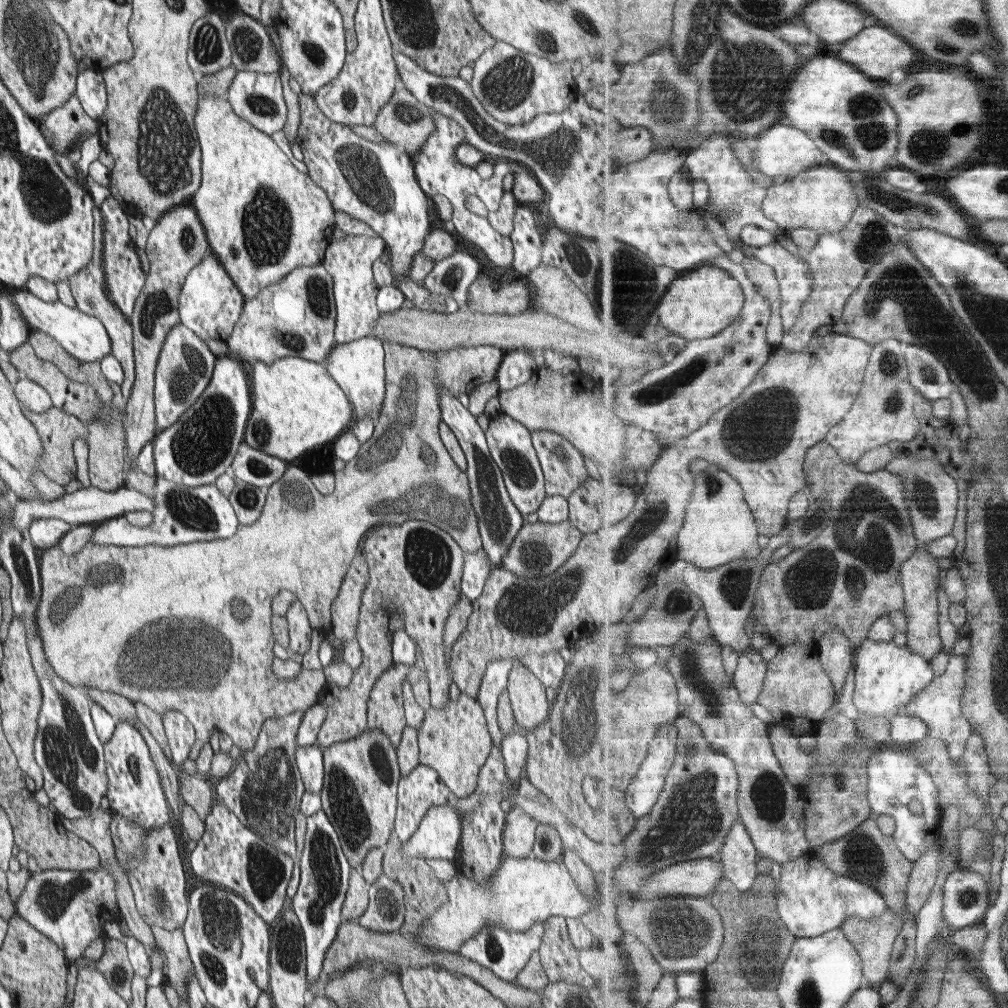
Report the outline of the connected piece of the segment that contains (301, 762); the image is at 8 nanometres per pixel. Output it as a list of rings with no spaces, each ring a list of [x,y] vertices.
[[[318,744],[298,747],[295,759],[305,790],[320,795],[325,775],[323,748]]]

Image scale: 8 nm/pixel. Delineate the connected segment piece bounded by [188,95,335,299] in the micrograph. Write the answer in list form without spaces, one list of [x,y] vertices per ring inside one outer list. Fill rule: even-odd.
[[[204,95],[197,102],[197,109],[194,115],[197,141],[201,146],[201,185],[188,201],[192,208],[196,209],[209,242],[210,252],[214,253],[218,260],[224,265],[226,272],[232,277],[243,296],[254,298],[263,288],[276,284],[280,279],[290,274],[292,270],[300,266],[316,266],[321,264],[325,257],[326,247],[332,241],[332,231],[335,228],[335,210],[324,189],[312,180],[307,173],[300,172],[288,155],[270,138],[270,135],[260,132],[240,118],[235,113],[229,100],[219,95]]]

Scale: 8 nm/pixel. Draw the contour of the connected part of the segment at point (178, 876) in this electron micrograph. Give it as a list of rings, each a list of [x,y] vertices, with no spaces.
[[[170,825],[146,830],[140,853],[128,857],[128,881],[133,891],[136,909],[149,926],[158,926],[168,931],[180,929],[185,923],[189,900],[186,890],[186,872],[178,852],[178,840]]]

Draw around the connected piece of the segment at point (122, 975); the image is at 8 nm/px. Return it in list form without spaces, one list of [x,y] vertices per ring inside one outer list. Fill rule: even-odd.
[[[118,939],[106,940],[103,956],[96,961],[96,970],[108,981],[108,984],[122,997],[128,1004],[132,1002],[132,978],[135,971],[129,962],[125,943]]]

